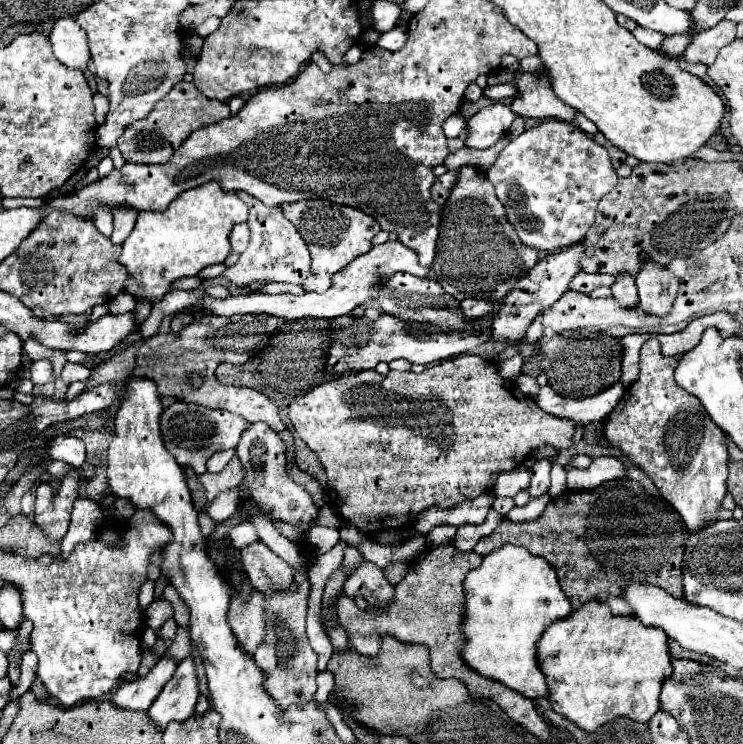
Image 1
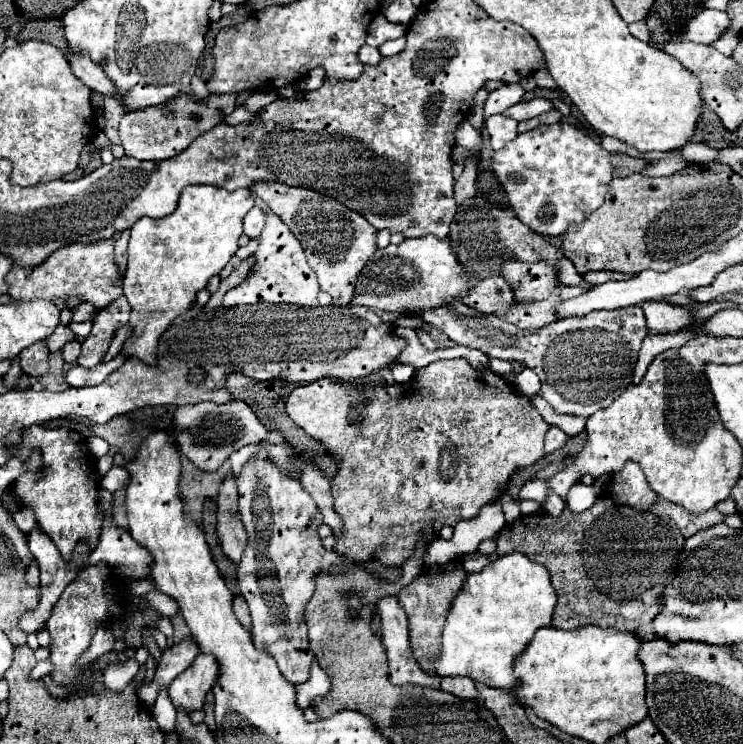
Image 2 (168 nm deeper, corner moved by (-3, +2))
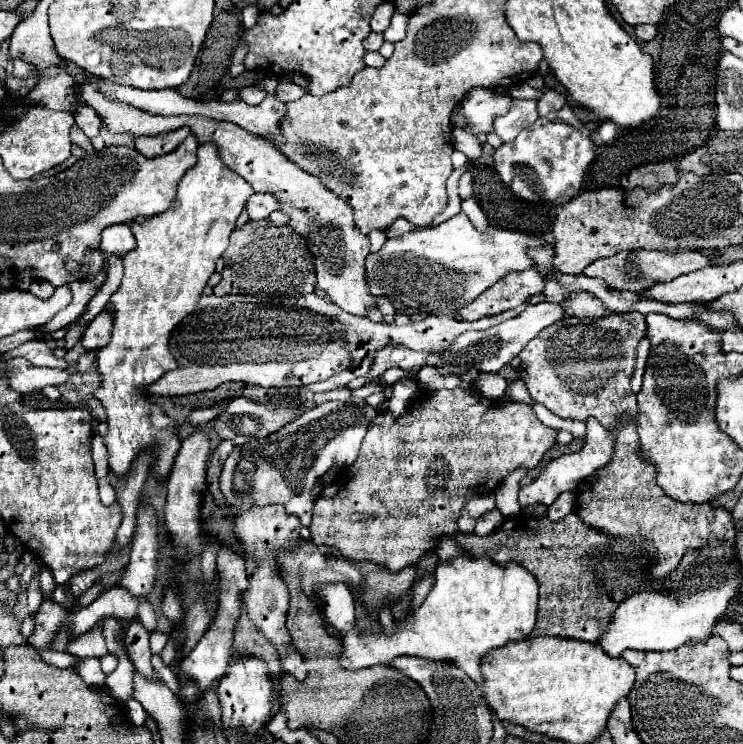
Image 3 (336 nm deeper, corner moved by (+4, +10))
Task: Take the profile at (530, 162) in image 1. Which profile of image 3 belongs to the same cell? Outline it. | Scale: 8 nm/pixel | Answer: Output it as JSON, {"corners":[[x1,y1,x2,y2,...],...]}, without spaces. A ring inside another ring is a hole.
{"corners":[[539,118,535,124,521,130,513,142,497,148,493,156,497,174,519,198,529,202,545,200,553,206,563,206,579,194,585,172,595,158,595,144,585,132,579,132,565,122]]}

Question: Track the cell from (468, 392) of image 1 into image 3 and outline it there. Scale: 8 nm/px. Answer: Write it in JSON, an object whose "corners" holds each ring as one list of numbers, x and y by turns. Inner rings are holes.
{"corners":[[455,388,455,390,437,390,437,392,427,392,425,390,425,396,419,396,419,402,411,404,411,408,401,418,395,420,389,414,389,410,377,414,377,418,373,420,371,428,365,434,365,440,361,444,359,458,355,460,355,464,351,464,341,474,341,478,339,478,341,484,329,484,329,486,325,486,323,492,321,492,321,496,317,498,315,508,313,508,313,520,311,520,311,526,309,526,311,540,317,546,333,546,333,548,337,548,349,560,369,560,369,562,387,566,391,572,399,572,405,566,417,564,417,560,425,552,437,548,439,546,439,540,443,536,453,536,457,532,457,518,459,518,463,506,473,496,493,494,497,490,497,486,501,484,501,480,505,476,509,476,519,466,523,466,523,468,535,468,541,462,541,458,545,456,545,452,555,444,555,440,557,440,557,432,551,430,551,428,547,428,545,424,541,424,537,420,537,416,533,414,533,408,529,404,505,404,505,406,497,408,489,398,481,396,477,390,473,390,473,392,465,392,465,390,459,390,459,388]]}

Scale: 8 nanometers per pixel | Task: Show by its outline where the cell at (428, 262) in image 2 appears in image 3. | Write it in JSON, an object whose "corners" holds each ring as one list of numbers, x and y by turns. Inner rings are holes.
{"corners":[[459,212,441,226,389,238,377,254,369,254,367,258,367,284,373,296,397,298,405,306,425,314,449,314,471,304,471,300,509,272,523,272,535,266,527,250,543,244,547,244,545,236,517,230,489,228,489,232,479,232]]}

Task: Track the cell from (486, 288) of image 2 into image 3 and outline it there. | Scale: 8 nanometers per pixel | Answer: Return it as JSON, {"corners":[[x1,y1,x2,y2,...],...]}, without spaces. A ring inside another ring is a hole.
{"corners":[[529,268,525,272,511,272,479,294,467,308,459,310,459,316,467,322,473,322,483,316,501,314,505,310,517,308,533,294,539,294,543,288,545,278,539,274,539,270]]}

